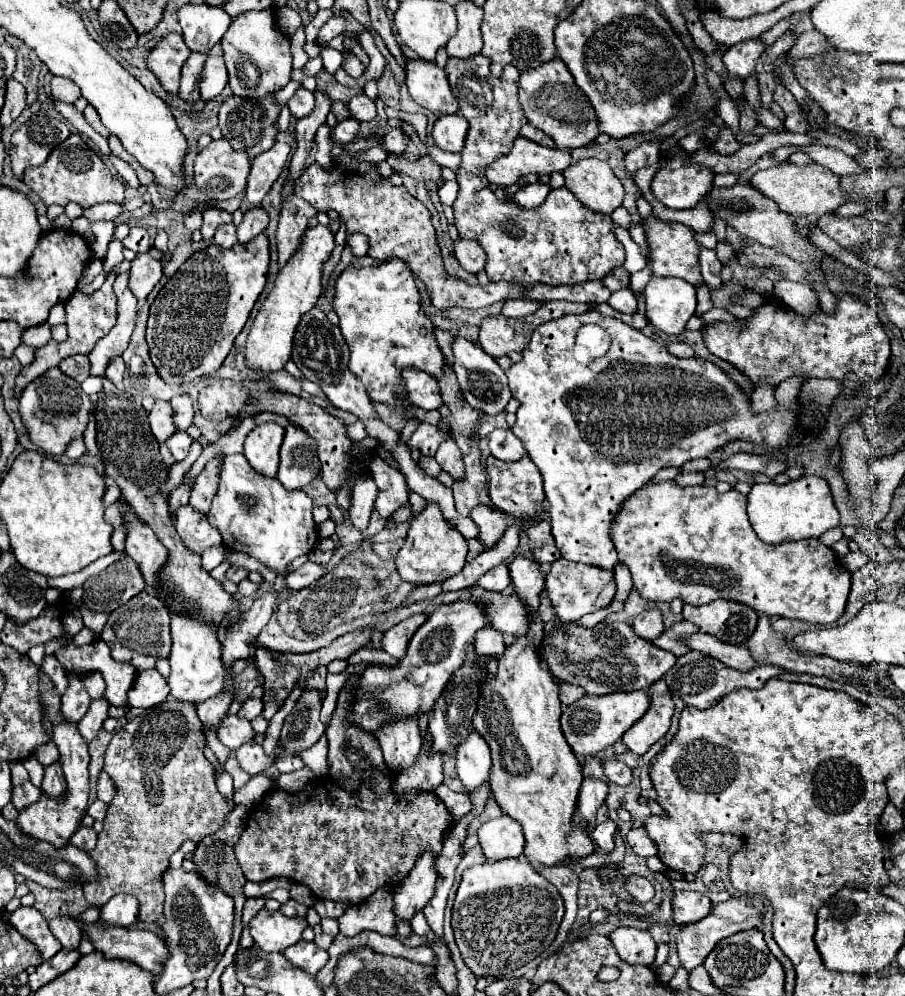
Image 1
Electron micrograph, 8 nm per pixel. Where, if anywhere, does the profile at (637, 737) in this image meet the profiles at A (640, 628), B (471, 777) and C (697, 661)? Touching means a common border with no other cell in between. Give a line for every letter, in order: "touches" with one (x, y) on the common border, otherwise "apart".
A: apart
B: apart
C: touches (668, 688)

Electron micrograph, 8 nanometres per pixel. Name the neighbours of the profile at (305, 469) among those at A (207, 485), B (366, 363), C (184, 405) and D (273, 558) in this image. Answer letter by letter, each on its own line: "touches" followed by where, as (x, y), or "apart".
A: apart
B: apart
C: apart
D: touches (287, 488)

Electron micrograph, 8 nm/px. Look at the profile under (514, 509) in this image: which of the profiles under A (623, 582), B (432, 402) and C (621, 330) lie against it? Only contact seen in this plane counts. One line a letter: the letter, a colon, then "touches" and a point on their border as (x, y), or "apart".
A: apart
B: apart
C: touches (540, 476)

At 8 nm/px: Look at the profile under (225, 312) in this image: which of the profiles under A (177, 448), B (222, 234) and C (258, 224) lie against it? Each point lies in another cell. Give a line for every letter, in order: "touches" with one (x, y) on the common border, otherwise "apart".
A: apart
B: touches (224, 247)
C: touches (251, 240)

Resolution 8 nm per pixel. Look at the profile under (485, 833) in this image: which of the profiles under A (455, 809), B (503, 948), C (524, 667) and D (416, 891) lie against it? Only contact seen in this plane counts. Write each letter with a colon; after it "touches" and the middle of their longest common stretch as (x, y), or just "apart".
A: apart
B: touches (501, 860)
C: touches (521, 829)
D: apart

